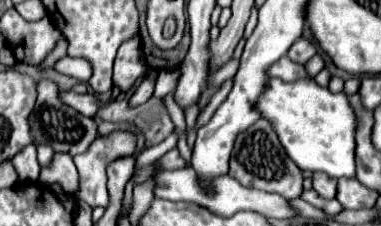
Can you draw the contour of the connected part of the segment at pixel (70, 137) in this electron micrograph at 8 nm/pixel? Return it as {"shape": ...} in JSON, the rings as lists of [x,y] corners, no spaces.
{"shape":[[[41,80],[37,84],[37,104],[31,112],[31,136],[35,144],[49,144],[55,152],[67,152],[71,156],[85,152],[91,146],[91,140],[97,138],[97,124],[93,118],[87,118],[75,112],[71,106],[65,106],[57,96],[57,86],[51,80]]]}

